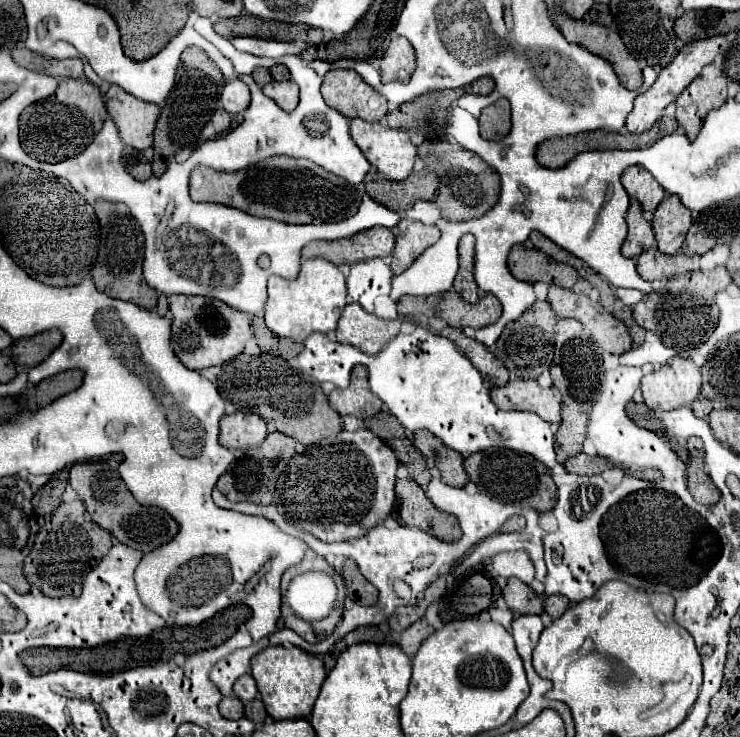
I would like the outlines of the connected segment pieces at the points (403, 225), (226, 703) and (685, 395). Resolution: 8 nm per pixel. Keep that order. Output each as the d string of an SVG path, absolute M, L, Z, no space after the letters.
M409 218L399 220L397 230L399 230L399 234L395 238L391 270L395 274L401 274L417 260L417 256L423 250L427 250L431 244L435 244L439 240L439 230L437 230L437 226L427 226L423 222L415 222Z
M225 696L225 698L219 702L219 712L221 712L225 718L239 720L239 718L243 716L243 702L241 702L237 696Z
M675 356L669 364L647 374L641 382L643 400L651 410L673 410L699 396L701 372L693 360Z

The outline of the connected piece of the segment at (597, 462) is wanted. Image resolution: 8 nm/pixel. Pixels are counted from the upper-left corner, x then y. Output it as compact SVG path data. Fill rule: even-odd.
M577 454L577 456L573 456L573 458L569 458L569 460L565 462L565 468L567 468L569 472L581 474L581 476L587 476L587 474L601 474L601 472L607 470L609 466L611 466L609 460L599 458L599 456L591 458L591 456L587 456L587 454Z

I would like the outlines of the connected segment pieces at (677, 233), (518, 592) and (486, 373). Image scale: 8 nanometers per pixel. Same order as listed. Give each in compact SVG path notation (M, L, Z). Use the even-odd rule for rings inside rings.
M665 196L659 208L653 212L653 232L659 250L665 254L677 254L691 224L691 210L685 208L677 196Z
M517 578L507 580L507 586L503 588L503 598L513 612L519 612L519 614L543 612L543 600L527 584L523 584Z
M445 326L439 334L455 342L455 346L473 362L473 366L483 374L483 378L489 380L493 386L503 386L509 380L509 372L505 370L505 366L501 366L501 362L497 362L495 354L485 344L477 342L475 338L467 338L463 330L451 326Z

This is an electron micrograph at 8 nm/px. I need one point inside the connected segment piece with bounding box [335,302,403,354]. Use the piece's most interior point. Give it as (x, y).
(369, 333)

